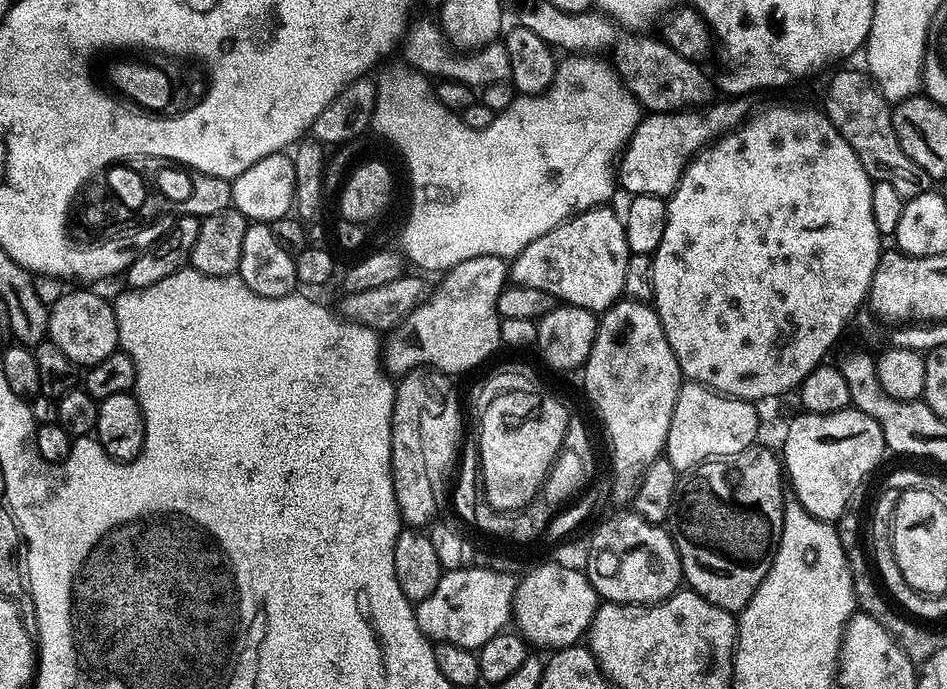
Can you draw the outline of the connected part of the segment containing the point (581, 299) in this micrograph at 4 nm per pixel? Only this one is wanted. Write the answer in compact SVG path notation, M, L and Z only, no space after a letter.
M585 208L576 216L565 218L542 238L534 238L530 246L519 249L510 264L510 280L513 284L534 286L534 290L546 290L557 301L585 308L587 312L603 314L621 299L618 282L606 282L604 274L594 274L596 268L606 270L604 262L594 262L596 252L604 252L602 236L588 236L588 215L592 208Z

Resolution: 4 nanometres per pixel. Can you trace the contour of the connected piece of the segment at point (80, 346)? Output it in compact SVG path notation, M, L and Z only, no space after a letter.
M65 291L58 302L50 305L48 313L48 335L66 354L66 358L73 360L77 366L91 366L102 362L106 354L117 351L120 344L116 310L111 303L108 304L96 292Z

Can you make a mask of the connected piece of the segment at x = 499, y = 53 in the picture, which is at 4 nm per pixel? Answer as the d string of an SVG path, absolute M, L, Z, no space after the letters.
M435 19L420 20L413 28L411 25L402 36L402 48L403 46L405 58L412 63L409 65L428 78L436 76L440 80L454 80L458 84L483 86L502 82L512 74L510 54L506 54L503 42L493 42L475 50L461 50L449 42L444 29Z

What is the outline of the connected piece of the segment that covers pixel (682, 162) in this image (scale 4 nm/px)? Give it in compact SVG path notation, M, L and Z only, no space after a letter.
M724 98L724 101L713 103L703 110L681 110L679 112L653 112L645 115L637 123L634 134L628 138L618 156L618 184L632 196L669 197L680 185L682 174L688 169L688 163L701 148L713 143L717 138L729 133L749 115L747 99Z

